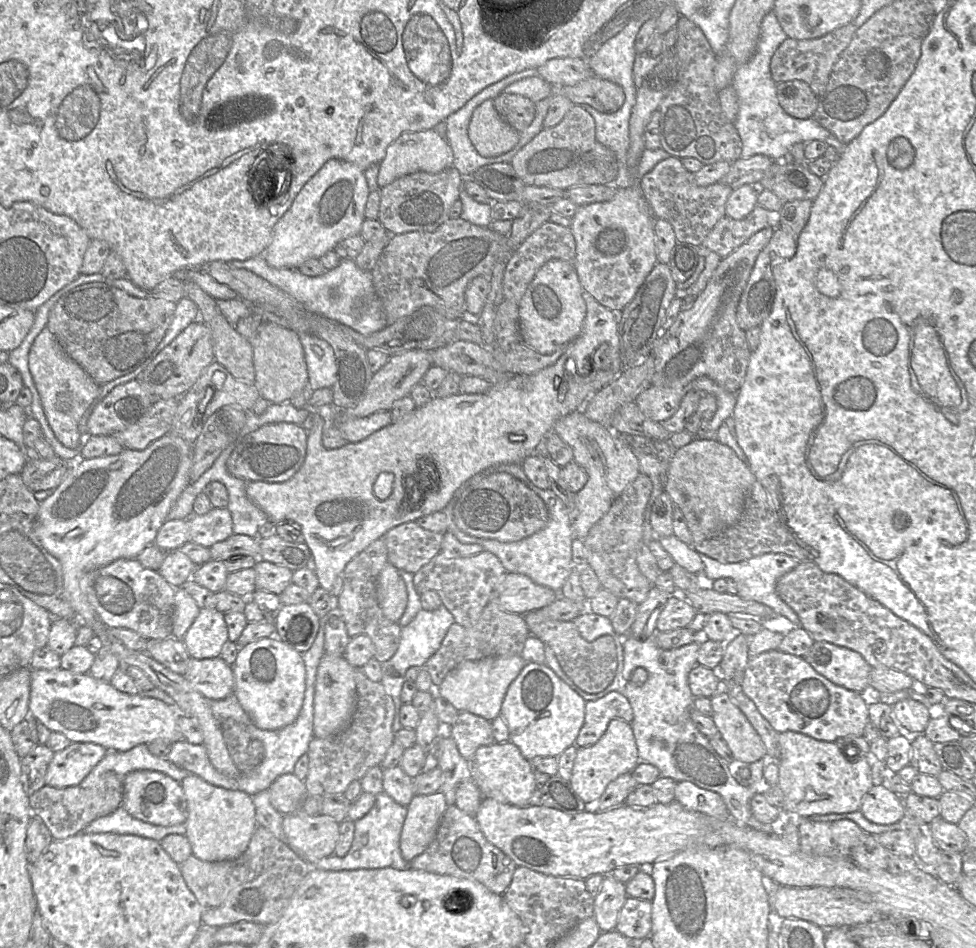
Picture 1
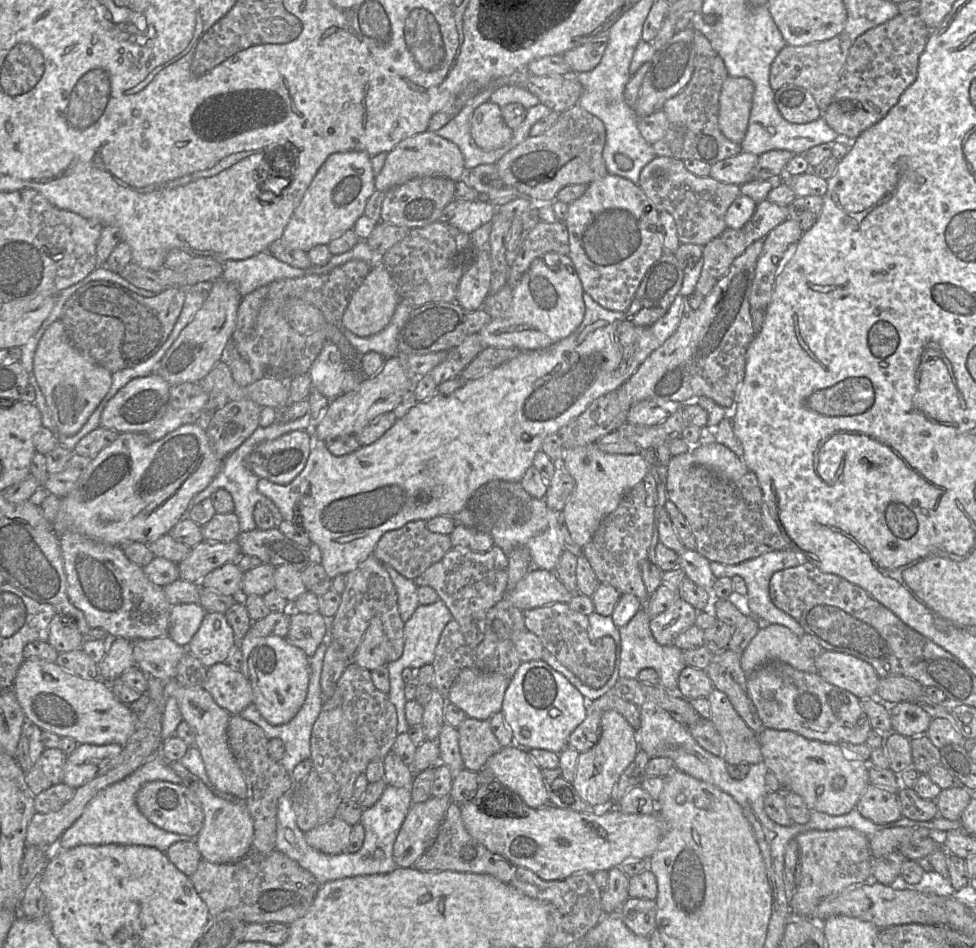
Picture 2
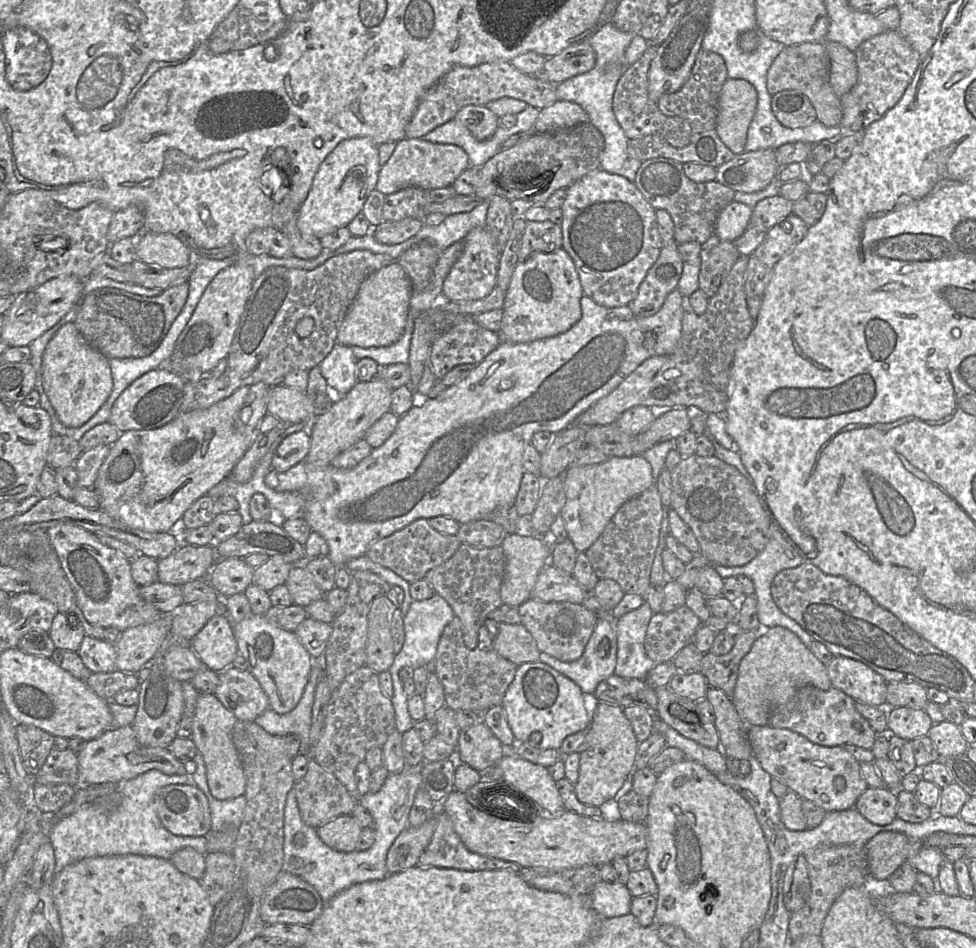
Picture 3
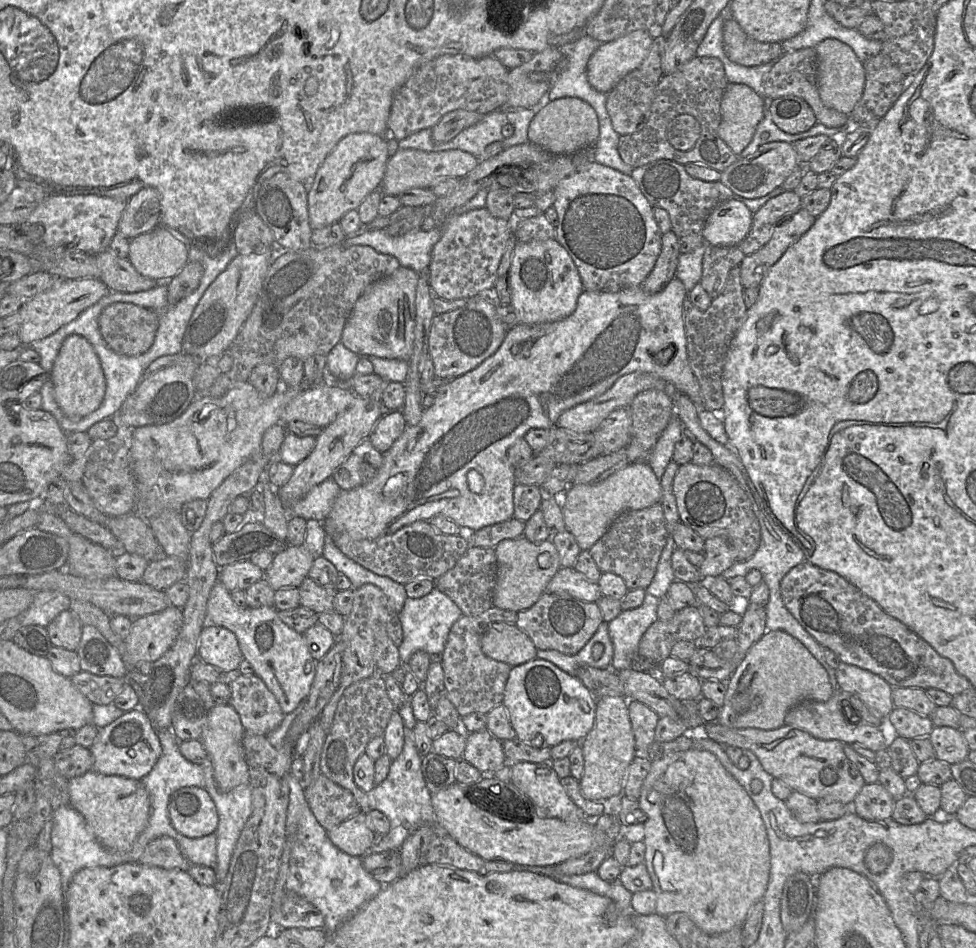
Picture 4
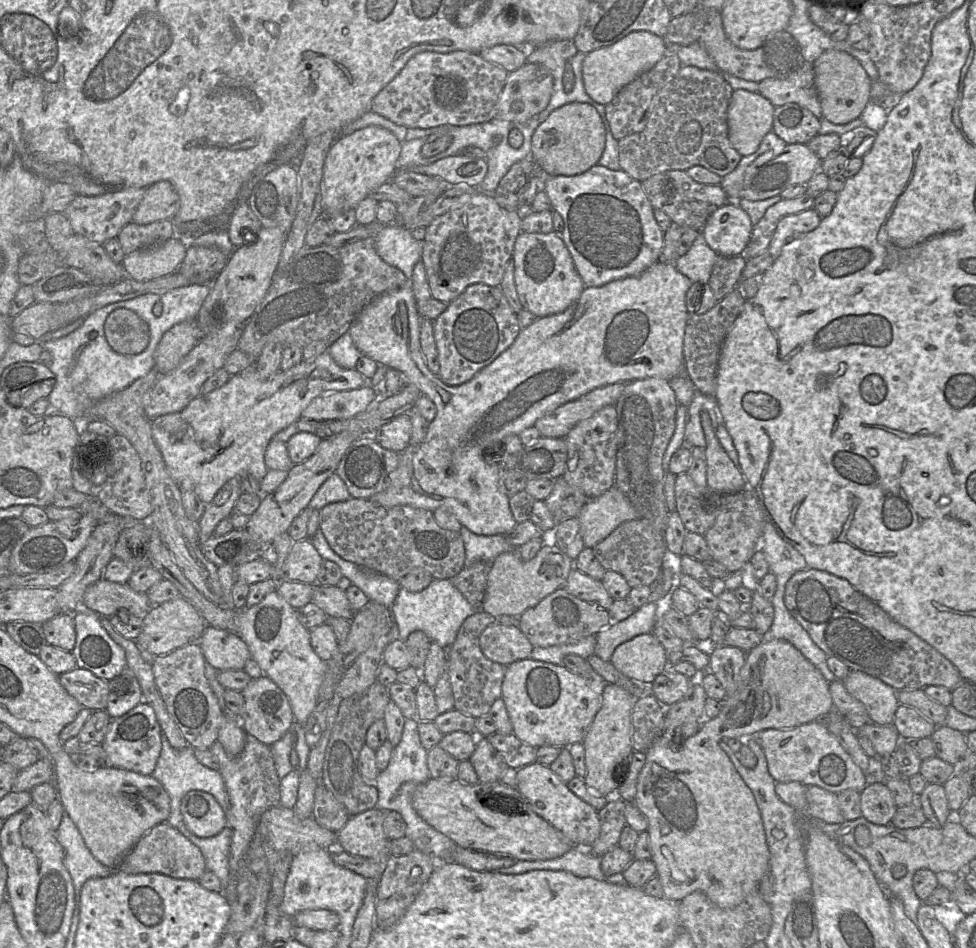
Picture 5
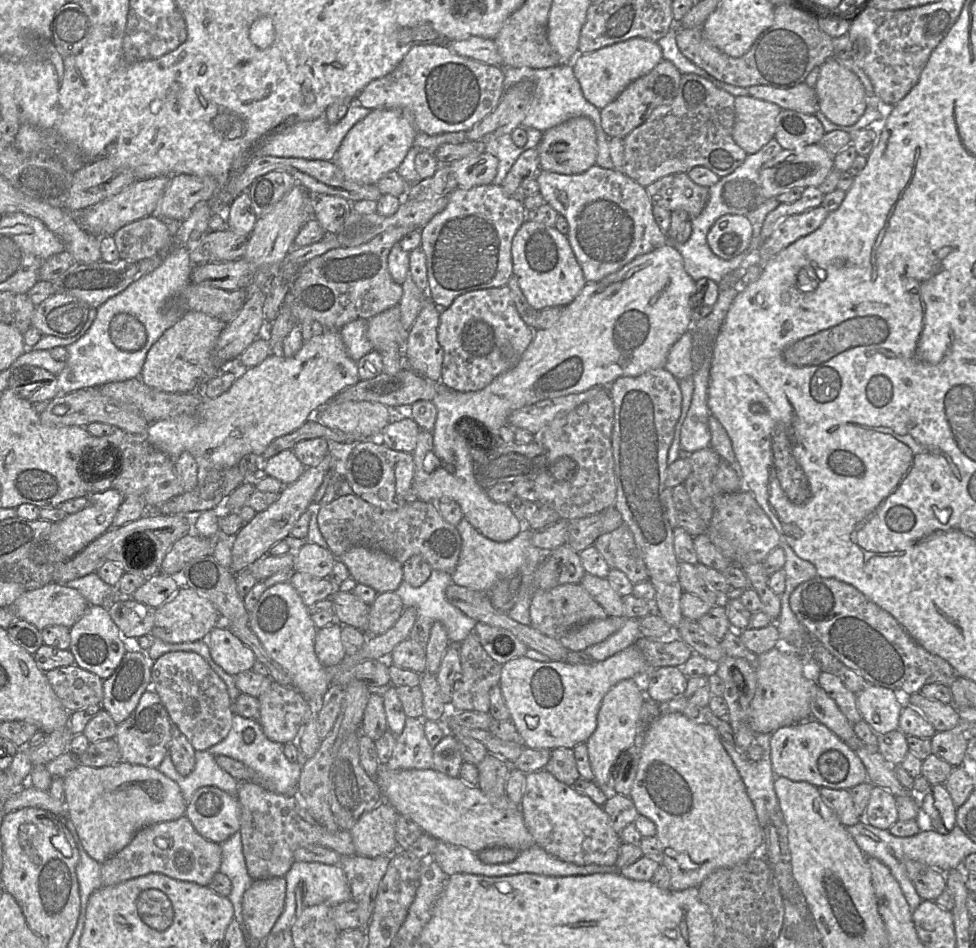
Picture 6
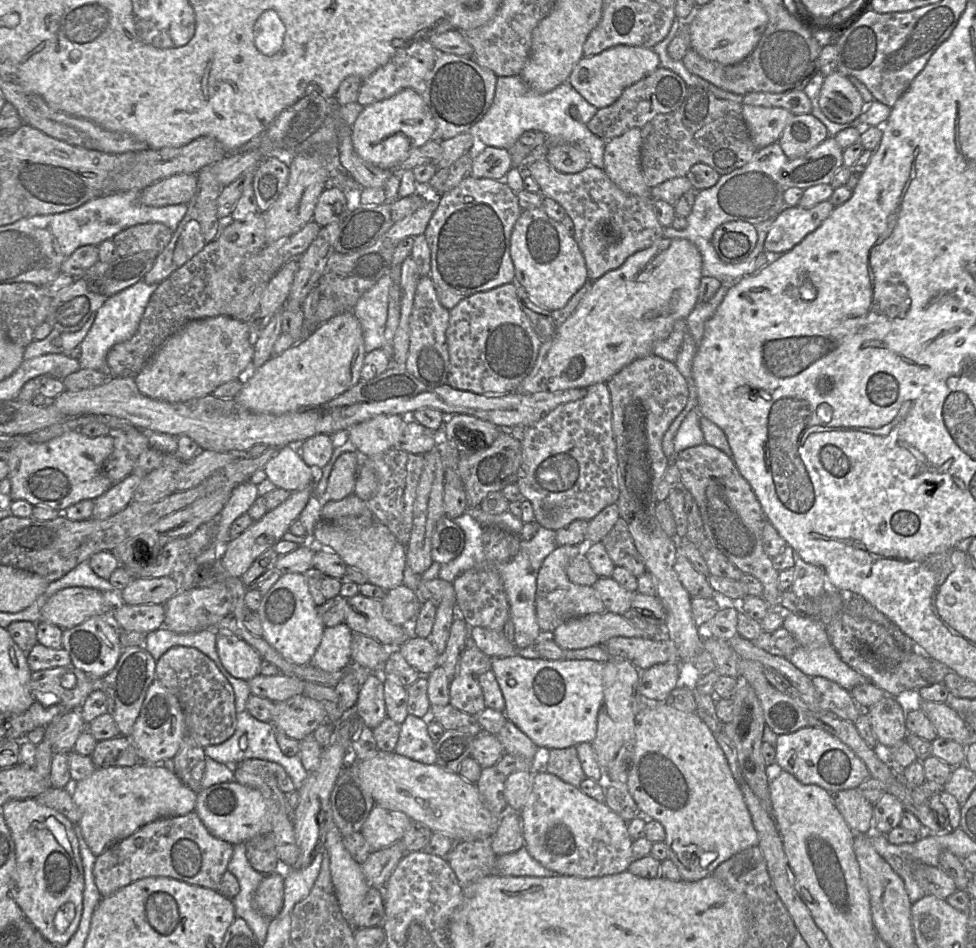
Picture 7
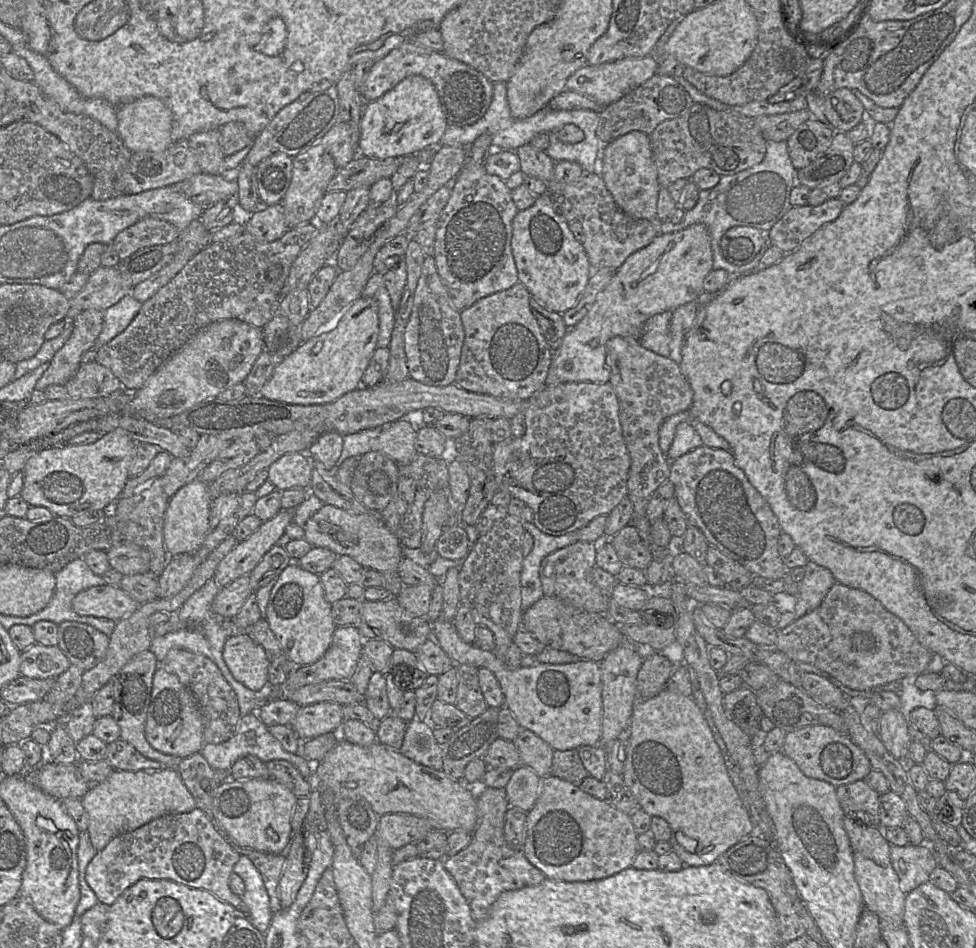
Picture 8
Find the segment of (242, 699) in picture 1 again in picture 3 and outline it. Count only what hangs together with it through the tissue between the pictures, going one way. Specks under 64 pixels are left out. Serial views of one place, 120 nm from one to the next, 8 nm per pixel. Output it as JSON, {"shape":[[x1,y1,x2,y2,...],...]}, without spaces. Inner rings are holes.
{"shape":[[250,614,231,627,240,653,248,662,248,670,258,680,269,699,270,709,278,714,292,711,299,703,309,681,312,656,294,632,271,624,264,615]]}

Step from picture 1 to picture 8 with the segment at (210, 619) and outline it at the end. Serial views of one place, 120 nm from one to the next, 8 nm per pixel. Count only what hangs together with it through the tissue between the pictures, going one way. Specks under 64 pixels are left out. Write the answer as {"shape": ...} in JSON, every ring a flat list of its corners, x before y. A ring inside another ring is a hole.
{"shape":[[249,633,231,634,225,641,223,658,238,682,257,693,265,692,271,659]]}

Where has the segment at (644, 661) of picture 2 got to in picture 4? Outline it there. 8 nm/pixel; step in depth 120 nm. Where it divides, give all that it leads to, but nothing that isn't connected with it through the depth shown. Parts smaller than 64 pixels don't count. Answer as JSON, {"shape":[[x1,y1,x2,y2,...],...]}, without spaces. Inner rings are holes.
{"shape":[[646,593,639,607,622,611,608,623,614,650,610,665,612,670,618,672,636,665,640,640,647,629,658,620,659,599]]}

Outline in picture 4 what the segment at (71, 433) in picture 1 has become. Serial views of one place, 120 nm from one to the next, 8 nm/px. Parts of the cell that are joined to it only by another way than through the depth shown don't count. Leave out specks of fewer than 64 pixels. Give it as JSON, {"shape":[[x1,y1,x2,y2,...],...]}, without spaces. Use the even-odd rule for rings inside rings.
{"shape":[[73,334,65,339,49,379,53,383,56,402,63,413,74,421,91,414,103,402,106,381,99,358,89,341,80,335]]}

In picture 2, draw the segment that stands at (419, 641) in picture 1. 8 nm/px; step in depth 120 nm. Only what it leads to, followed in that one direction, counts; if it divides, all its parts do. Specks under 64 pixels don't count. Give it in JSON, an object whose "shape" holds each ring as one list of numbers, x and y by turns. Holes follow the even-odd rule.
{"shape":[[438,599,429,605,419,605,411,618,404,625,404,649,400,658,387,663,389,670,390,690,388,693,390,701,395,705,397,712,397,733,405,733,410,725,405,716,405,681,402,678,402,671,405,668,419,669,426,664,431,664,435,657,435,650,438,645,440,635,449,621,453,618,452,613,445,603]]}

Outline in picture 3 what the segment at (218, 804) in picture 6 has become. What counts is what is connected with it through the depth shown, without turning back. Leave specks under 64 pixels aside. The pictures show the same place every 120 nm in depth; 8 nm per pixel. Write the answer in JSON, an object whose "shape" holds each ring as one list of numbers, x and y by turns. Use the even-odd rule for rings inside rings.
{"shape":[[193,783,172,784,159,789,154,810,162,825,176,836,206,836,211,831,208,799]]}

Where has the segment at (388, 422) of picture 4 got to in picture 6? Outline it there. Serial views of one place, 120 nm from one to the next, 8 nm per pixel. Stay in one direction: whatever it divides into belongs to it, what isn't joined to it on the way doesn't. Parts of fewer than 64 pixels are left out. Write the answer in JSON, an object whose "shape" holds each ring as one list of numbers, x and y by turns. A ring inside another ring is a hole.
{"shape":[[412,417,403,418,392,420,375,439,390,449,412,453,416,448,420,431,421,428]]}

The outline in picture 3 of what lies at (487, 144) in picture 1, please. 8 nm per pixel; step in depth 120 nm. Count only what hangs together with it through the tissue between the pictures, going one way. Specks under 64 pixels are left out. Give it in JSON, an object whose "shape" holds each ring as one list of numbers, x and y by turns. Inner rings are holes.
{"shape":[[468,105,454,116,457,122,469,129,477,140,489,139,496,131,500,118,486,106]]}

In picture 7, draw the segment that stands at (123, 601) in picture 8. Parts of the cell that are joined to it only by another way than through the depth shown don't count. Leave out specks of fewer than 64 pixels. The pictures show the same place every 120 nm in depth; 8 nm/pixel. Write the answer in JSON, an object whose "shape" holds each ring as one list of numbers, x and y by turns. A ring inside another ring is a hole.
{"shape":[[68,587,47,599,41,609,41,622,69,629,92,616,110,615,112,609,121,602,120,593,111,596,96,588]]}

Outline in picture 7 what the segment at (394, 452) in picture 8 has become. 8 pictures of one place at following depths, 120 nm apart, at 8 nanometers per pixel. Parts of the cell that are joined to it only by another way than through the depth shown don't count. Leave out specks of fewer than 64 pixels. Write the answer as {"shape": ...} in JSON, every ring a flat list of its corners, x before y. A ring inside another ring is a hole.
{"shape":[[380,414,347,429,349,439,357,450,373,456,392,448,399,448,406,422,400,415]]}

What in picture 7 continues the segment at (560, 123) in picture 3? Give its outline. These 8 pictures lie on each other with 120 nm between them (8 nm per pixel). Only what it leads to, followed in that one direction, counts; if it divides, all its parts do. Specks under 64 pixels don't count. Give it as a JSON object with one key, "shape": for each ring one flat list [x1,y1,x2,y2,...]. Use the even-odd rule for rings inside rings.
{"shape":[[559,143,548,149,546,160,564,174,579,173,590,165,589,154,577,145]]}

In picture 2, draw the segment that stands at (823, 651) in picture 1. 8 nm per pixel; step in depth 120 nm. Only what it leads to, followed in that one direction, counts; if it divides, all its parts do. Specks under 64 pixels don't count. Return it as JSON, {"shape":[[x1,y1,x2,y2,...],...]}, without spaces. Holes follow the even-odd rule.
{"shape":[[824,650,814,658,817,673,860,700,876,698,880,677,868,662,851,654]]}

